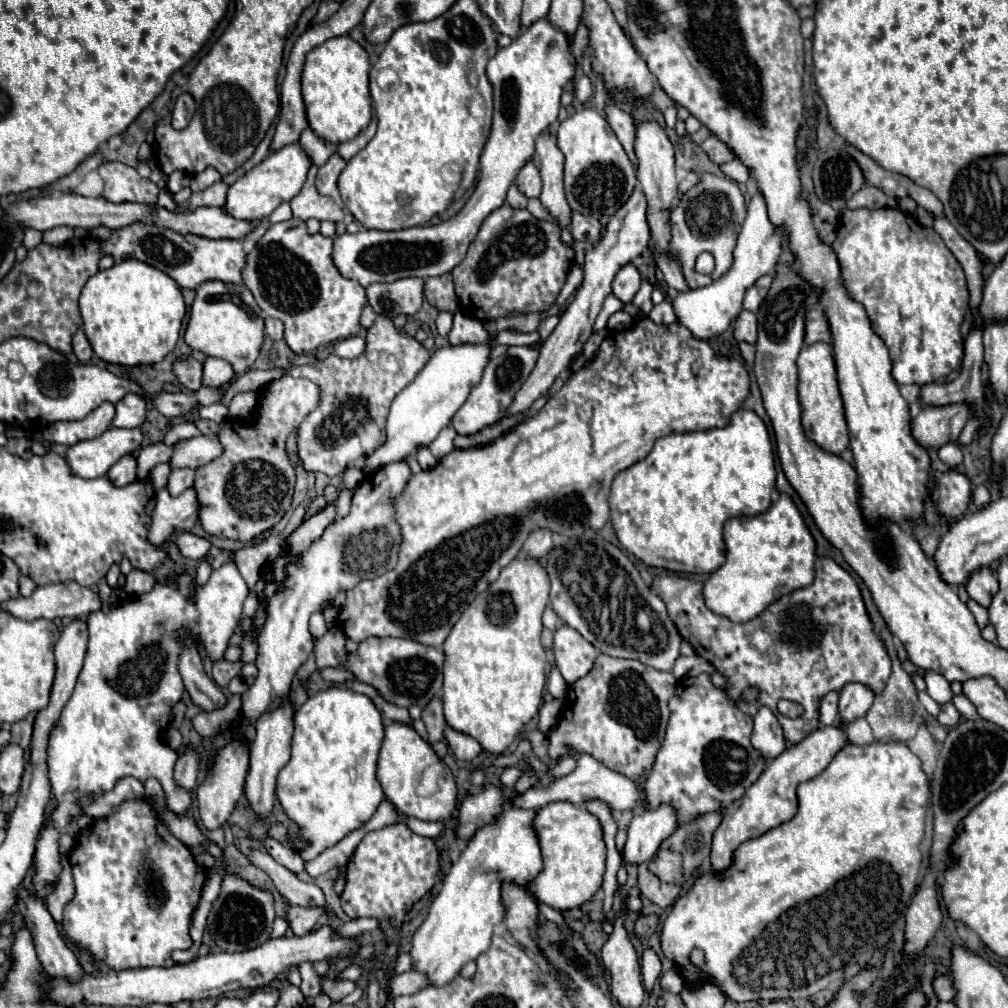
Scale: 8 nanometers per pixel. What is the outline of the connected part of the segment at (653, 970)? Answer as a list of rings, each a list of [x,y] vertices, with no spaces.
[[[645,946],[643,956],[641,956],[641,974],[649,988],[653,988],[653,982],[657,980],[659,972],[661,972],[661,962],[659,962],[657,954],[649,946]]]

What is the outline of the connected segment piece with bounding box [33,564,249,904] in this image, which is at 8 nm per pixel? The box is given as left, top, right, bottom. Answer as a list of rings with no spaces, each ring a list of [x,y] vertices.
[[[223,564],[221,568],[211,572],[211,578],[205,586],[197,588],[197,600],[191,598],[193,580],[187,574],[179,574],[175,580],[155,584],[149,594],[135,596],[127,604],[113,608],[109,612],[93,612],[89,614],[89,646],[85,654],[83,670],[77,678],[77,686],[63,708],[59,726],[51,732],[49,738],[49,780],[51,792],[55,796],[55,810],[45,820],[37,844],[35,844],[35,874],[33,874],[33,896],[39,902],[47,902],[47,896],[55,890],[55,884],[61,874],[61,854],[59,854],[59,836],[69,834],[71,838],[79,838],[91,824],[93,818],[81,812],[79,800],[89,794],[105,794],[113,790],[117,780],[125,776],[133,776],[139,782],[155,776],[167,794],[167,806],[177,812],[185,814],[191,808],[191,792],[177,788],[173,782],[173,766],[177,762],[177,752],[173,752],[163,740],[163,732],[169,726],[171,710],[181,700],[181,676],[177,670],[177,660],[181,654],[181,644],[177,642],[175,634],[185,634],[191,638],[201,638],[205,644],[207,656],[219,660],[227,650],[227,642],[239,622],[243,600],[247,598],[247,584],[237,572],[235,564]]]

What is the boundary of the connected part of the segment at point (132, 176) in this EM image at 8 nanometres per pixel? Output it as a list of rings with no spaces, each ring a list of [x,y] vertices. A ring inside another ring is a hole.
[[[107,162],[99,166],[99,174],[105,182],[103,198],[111,202],[149,202],[157,200],[157,186],[141,178],[135,168],[121,162]]]

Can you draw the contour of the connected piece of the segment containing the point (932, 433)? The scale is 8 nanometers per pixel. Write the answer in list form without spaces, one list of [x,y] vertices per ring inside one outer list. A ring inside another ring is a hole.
[[[967,404],[925,406],[919,416],[911,420],[911,434],[919,444],[939,450],[947,442],[957,442],[961,428],[971,416],[973,410]]]

